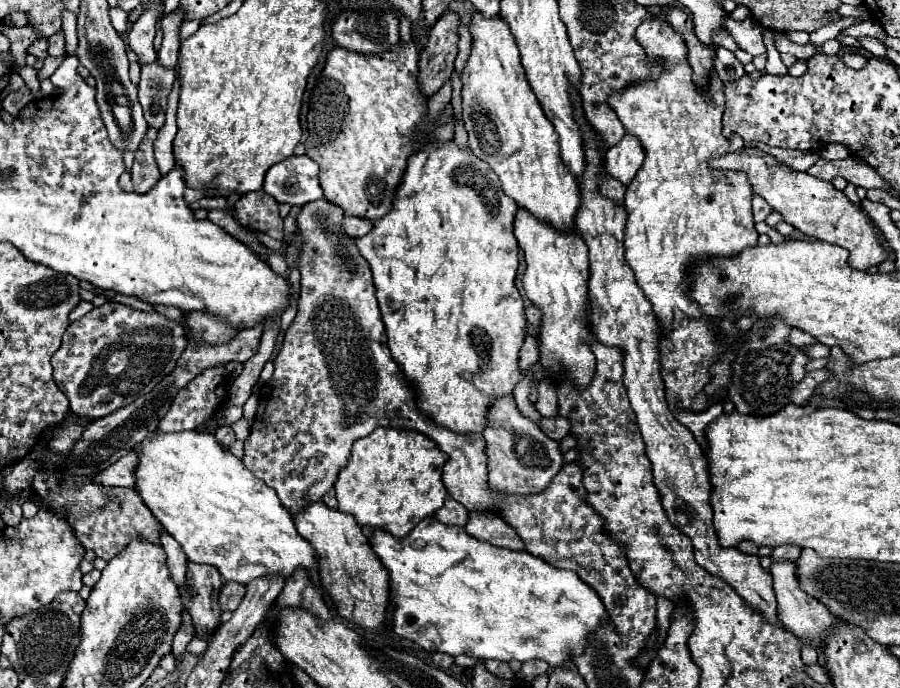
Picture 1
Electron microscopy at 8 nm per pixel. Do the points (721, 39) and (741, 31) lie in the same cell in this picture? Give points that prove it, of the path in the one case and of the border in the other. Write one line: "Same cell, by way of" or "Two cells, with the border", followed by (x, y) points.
Two cells, with the border (725, 32), (728, 32), (728, 34), (732, 37), (732, 40), (734, 40), (734, 42), (736, 42), (736, 44), (738, 45), (739, 49)

